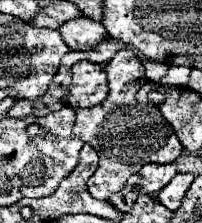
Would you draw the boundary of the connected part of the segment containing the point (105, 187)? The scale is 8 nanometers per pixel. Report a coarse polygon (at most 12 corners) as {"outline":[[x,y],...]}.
{"outline":[[123,48],[109,96],[75,110],[75,136],[99,154],[89,194],[109,200],[147,162],[183,152],[165,116],[135,100],[147,82]]}

